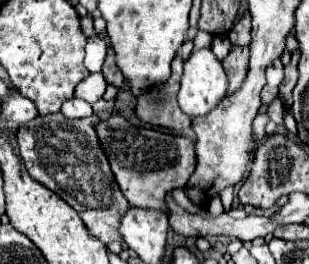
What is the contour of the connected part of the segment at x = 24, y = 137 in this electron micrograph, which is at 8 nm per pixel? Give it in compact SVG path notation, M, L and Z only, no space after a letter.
M60 112L38 116L20 124L16 140L30 176L68 202L80 214L90 232L104 244L110 244L114 240L122 242L122 236L118 236L118 220L130 204L122 196L114 174L110 172L106 154L98 144L98 136L94 132L94 124L98 120L100 118L96 114L80 120L64 118Z

